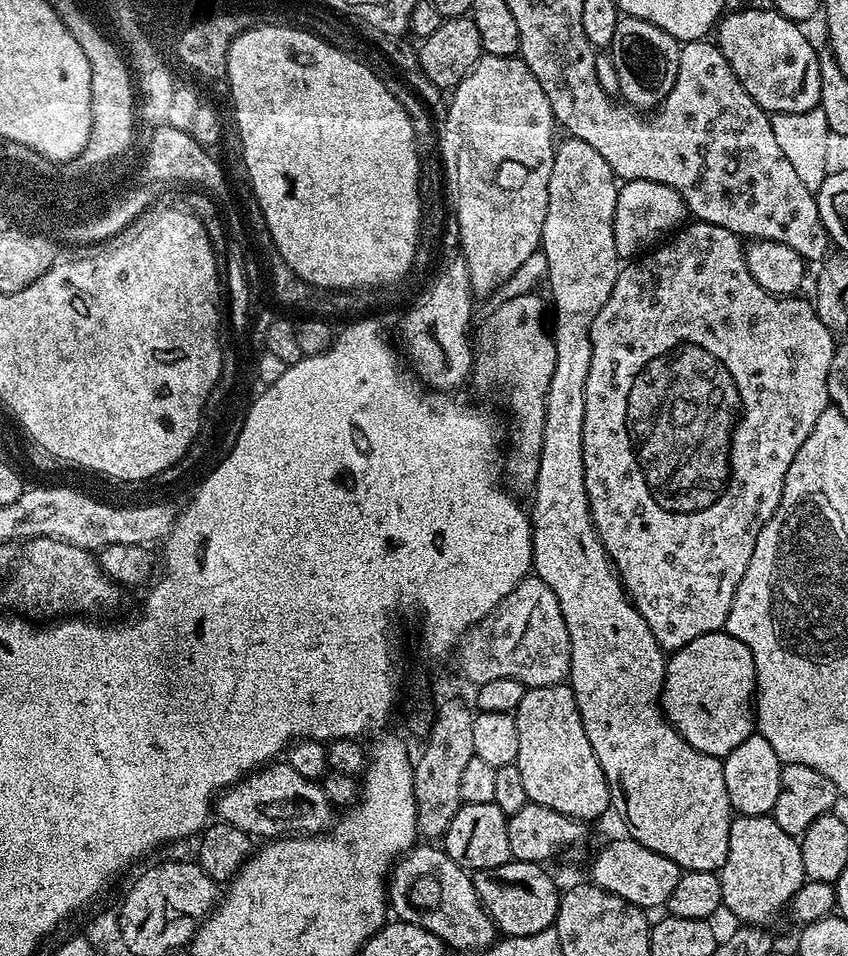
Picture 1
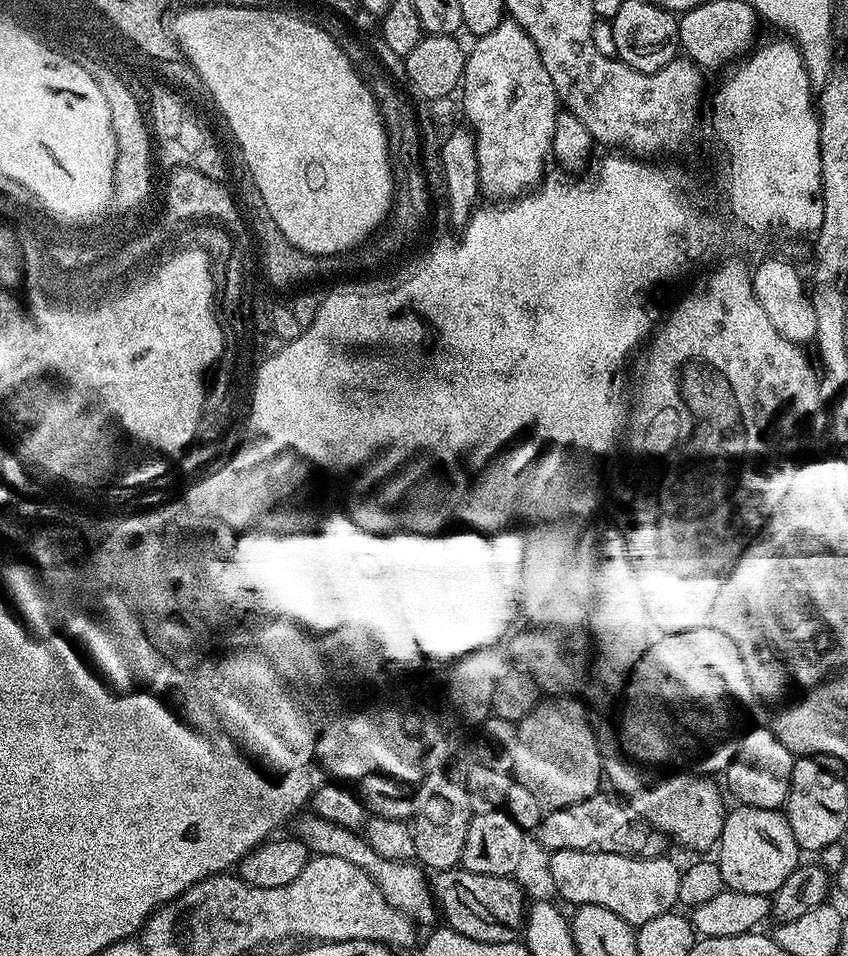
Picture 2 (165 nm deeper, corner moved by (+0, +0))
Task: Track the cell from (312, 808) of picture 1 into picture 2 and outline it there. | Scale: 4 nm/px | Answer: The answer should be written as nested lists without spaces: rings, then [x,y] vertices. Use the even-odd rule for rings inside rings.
[[[311,814],[304,815],[295,821],[295,824],[297,823],[295,835],[308,847],[309,853],[330,858],[343,858],[353,866],[358,866],[358,870],[366,870],[366,874],[370,874],[378,890],[382,890],[382,898],[386,898],[386,902],[390,902],[394,910],[398,910],[403,916],[407,916],[409,920],[420,926],[437,923],[435,922],[438,920],[436,899],[432,896],[429,877],[419,863],[390,861],[379,857],[364,840],[363,835],[357,831],[334,826],[332,822],[326,822]]]

